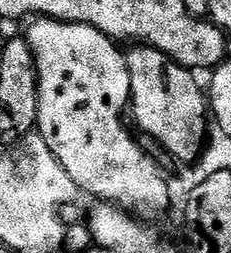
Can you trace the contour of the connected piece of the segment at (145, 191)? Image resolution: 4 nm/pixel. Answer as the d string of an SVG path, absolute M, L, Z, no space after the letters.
M39 17L31 20L29 25L24 37L33 54L38 78L36 129L46 147L50 147L54 159L58 159L66 175L74 179L77 190L96 197L92 199L97 202L118 205L133 215L145 218L162 212L168 205L168 181L159 163L140 150L139 143L132 141L124 126L123 115L126 115L132 93L125 52L111 37L88 24Z

